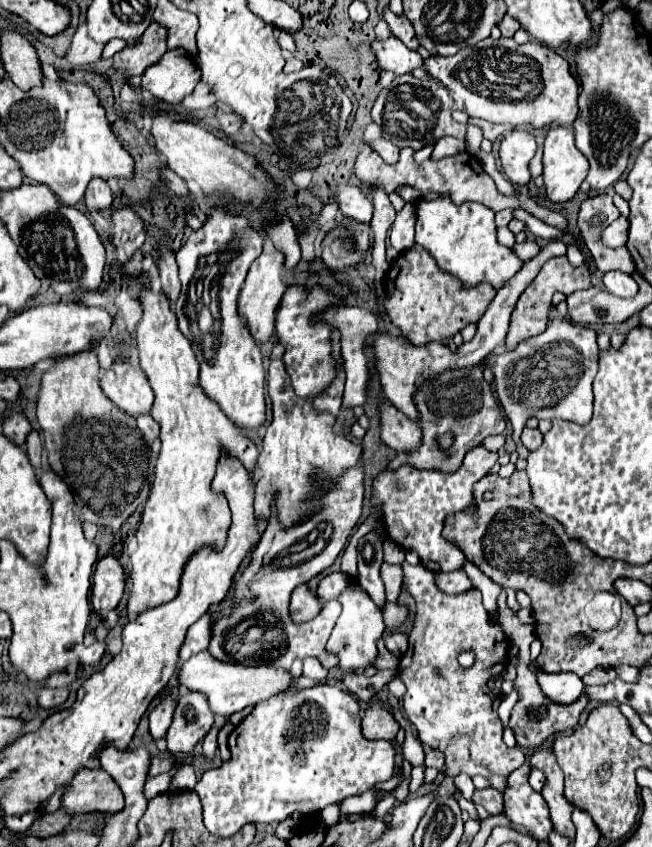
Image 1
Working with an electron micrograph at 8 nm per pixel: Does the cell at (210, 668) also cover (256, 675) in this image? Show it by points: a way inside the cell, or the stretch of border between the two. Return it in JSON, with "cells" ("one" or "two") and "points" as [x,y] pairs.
{"cells":"one","points":[[233,676]]}

